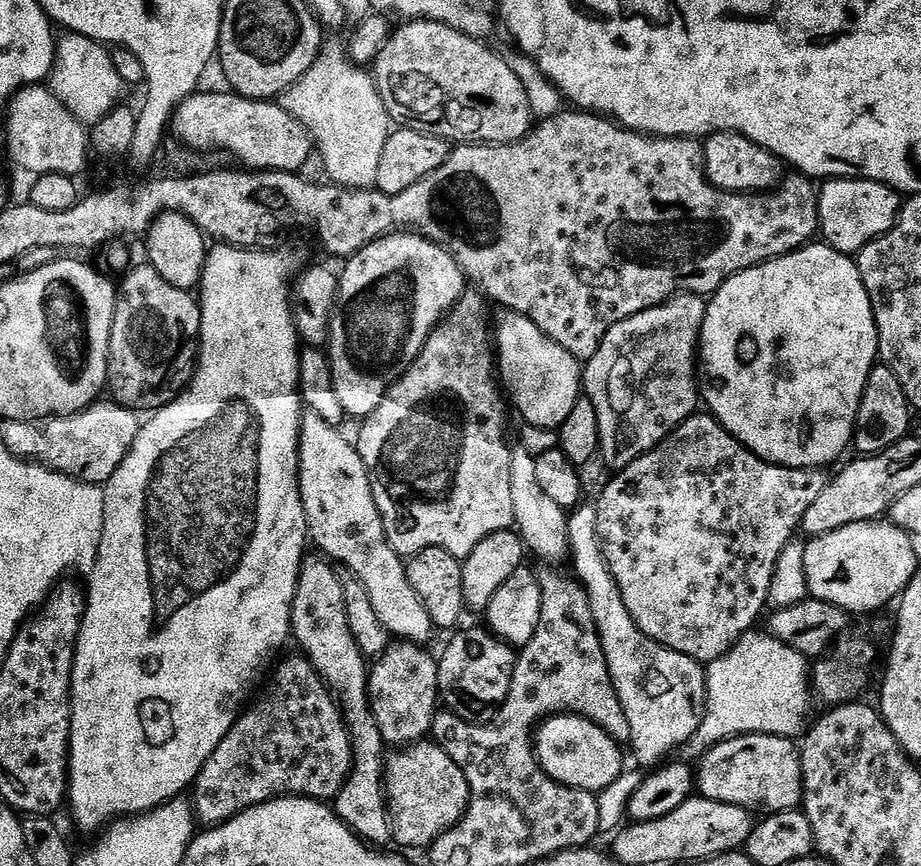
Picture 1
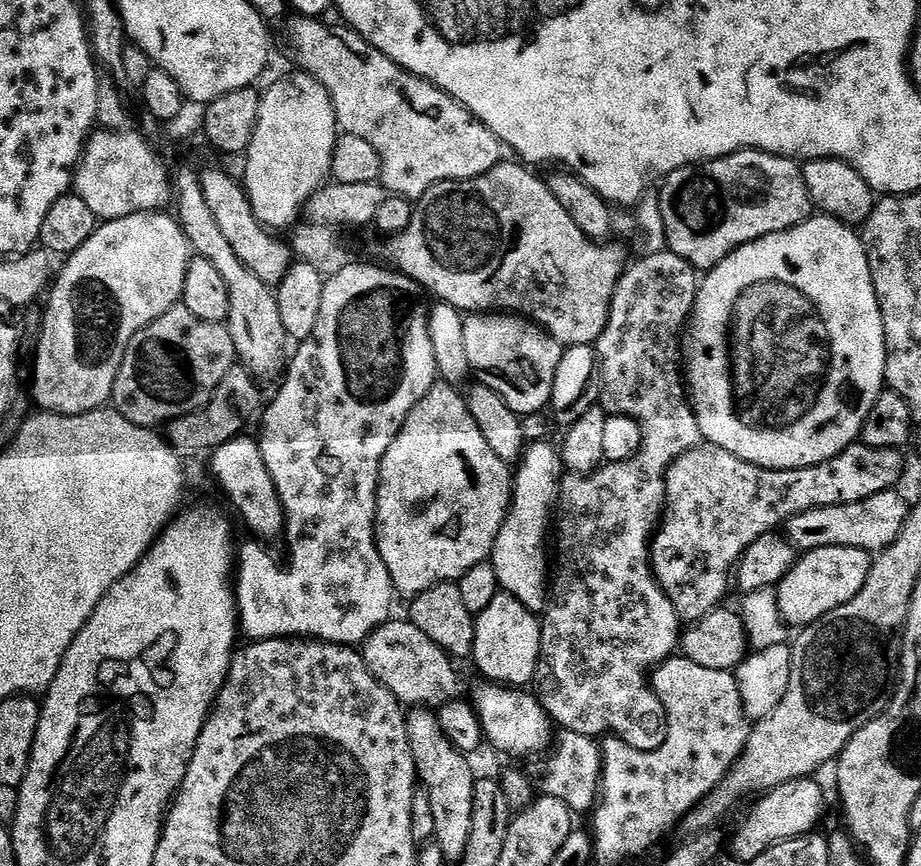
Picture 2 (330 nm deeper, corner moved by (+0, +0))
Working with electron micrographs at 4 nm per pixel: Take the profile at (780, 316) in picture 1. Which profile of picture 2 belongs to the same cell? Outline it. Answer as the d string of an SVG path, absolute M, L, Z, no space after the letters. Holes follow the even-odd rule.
M816 214L796 228L770 234L766 238L755 240L753 244L736 248L705 276L708 277L705 280L703 277L699 285L696 304L692 308L690 323L682 340L682 368L686 373L686 387L690 393L692 409L698 418L701 437L709 444L722 446L722 450L730 450L730 454L754 466L775 472L821 464L857 443L874 402L886 388L884 319L878 306L861 233L832 216Z

